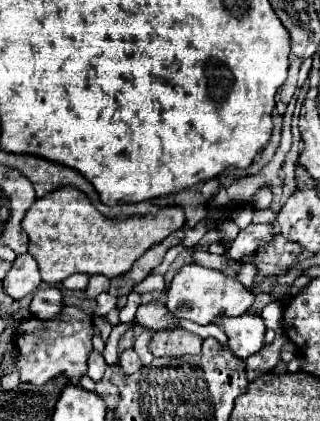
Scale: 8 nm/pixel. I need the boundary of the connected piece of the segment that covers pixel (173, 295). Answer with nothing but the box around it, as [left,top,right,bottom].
[166,264,254,324]

